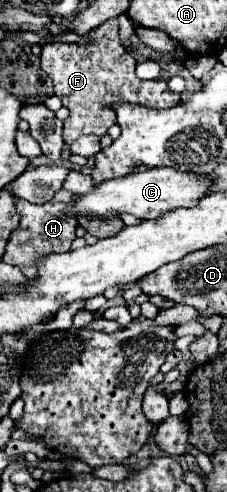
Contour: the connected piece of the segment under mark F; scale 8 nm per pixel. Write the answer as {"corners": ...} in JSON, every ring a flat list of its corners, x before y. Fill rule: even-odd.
{"corners":[[108,19,100,27,92,29,86,43,50,43,42,47,42,69,54,81,54,91,60,97,62,105,68,107,70,117,64,121,64,143,72,145,80,135,106,135,106,129,116,123,114,113,106,113,106,105,114,101,130,101,152,109,166,109,180,103,180,95,168,89,168,75,162,75,158,81,142,81,136,77,136,59,122,47,116,33,116,19]]}

